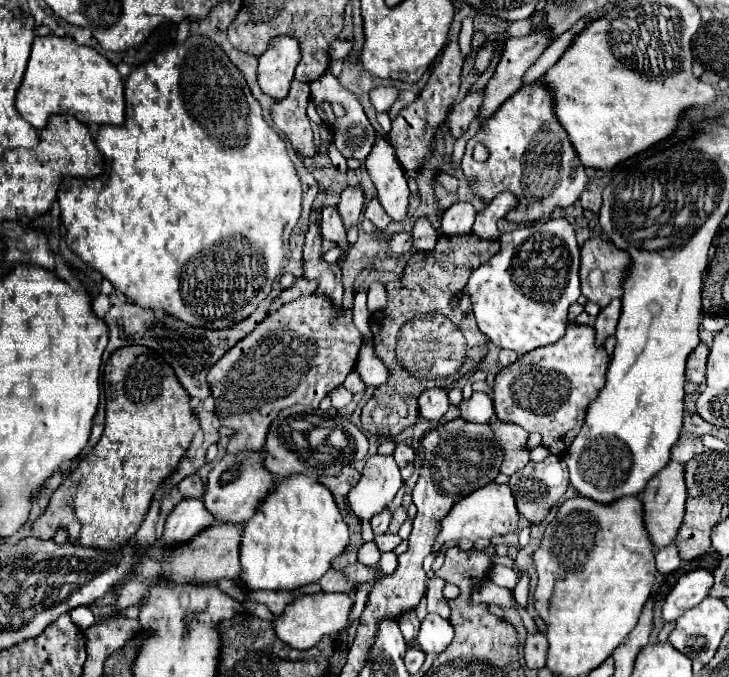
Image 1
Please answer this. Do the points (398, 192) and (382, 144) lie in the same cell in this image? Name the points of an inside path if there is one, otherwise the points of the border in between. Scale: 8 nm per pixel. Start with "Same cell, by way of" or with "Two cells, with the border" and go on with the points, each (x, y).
Same cell, by way of (397, 181)

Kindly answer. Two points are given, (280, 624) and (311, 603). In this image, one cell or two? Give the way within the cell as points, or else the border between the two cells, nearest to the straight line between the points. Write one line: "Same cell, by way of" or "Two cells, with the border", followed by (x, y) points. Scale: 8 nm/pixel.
Same cell, by way of (293, 613)

